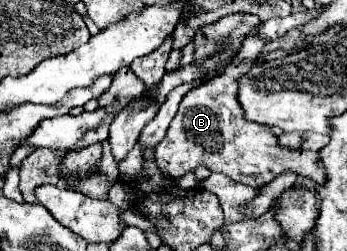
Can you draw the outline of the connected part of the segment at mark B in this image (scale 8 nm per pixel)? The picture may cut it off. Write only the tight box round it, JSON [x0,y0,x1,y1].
[155,37,323,187]

